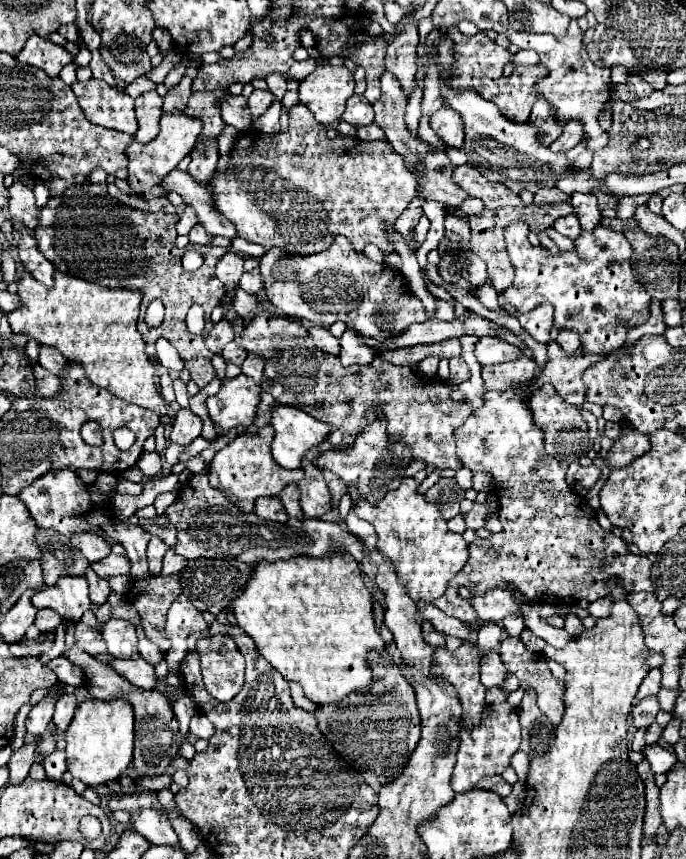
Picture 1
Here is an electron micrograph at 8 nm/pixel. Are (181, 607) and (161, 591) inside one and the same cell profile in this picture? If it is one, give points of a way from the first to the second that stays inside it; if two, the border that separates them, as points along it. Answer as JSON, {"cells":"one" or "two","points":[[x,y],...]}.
{"cells":"two","points":[[164,654],[171,648],[171,643],[166,636],[167,613],[172,602],[178,596],[183,595]]}

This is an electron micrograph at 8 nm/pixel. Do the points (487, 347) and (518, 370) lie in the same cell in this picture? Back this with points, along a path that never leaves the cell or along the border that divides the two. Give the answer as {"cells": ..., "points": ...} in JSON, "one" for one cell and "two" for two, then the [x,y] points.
{"cells":"two","points":[[483,367],[487,365],[501,364],[504,362],[518,360],[518,358],[521,358],[523,355]]}

